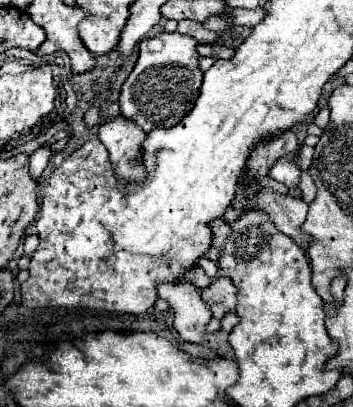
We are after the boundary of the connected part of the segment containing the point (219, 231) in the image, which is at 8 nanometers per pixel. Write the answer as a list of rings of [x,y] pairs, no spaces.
[[[214,219],[214,221],[210,223],[210,229],[212,229],[212,245],[210,245],[210,249],[206,251],[204,257],[210,259],[210,261],[216,261],[216,259],[218,259],[218,253],[222,251],[222,245],[224,245],[226,235],[230,233],[230,227],[228,227],[228,223],[222,221],[222,219]]]

